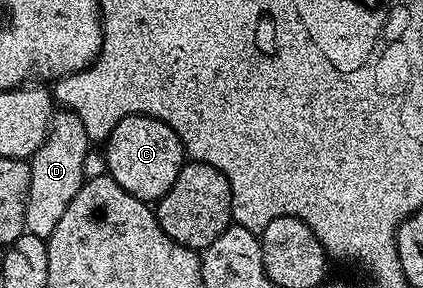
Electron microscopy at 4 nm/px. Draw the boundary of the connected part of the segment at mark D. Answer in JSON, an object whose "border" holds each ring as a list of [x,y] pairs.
{"border":[[[60,111],[52,118],[48,134],[38,147],[38,151],[30,159],[30,191],[26,203],[26,213],[61,213],[64,214],[70,199],[78,195],[84,185],[84,160],[88,157],[90,142],[86,135],[86,127],[82,127],[82,119],[76,113]]]}

